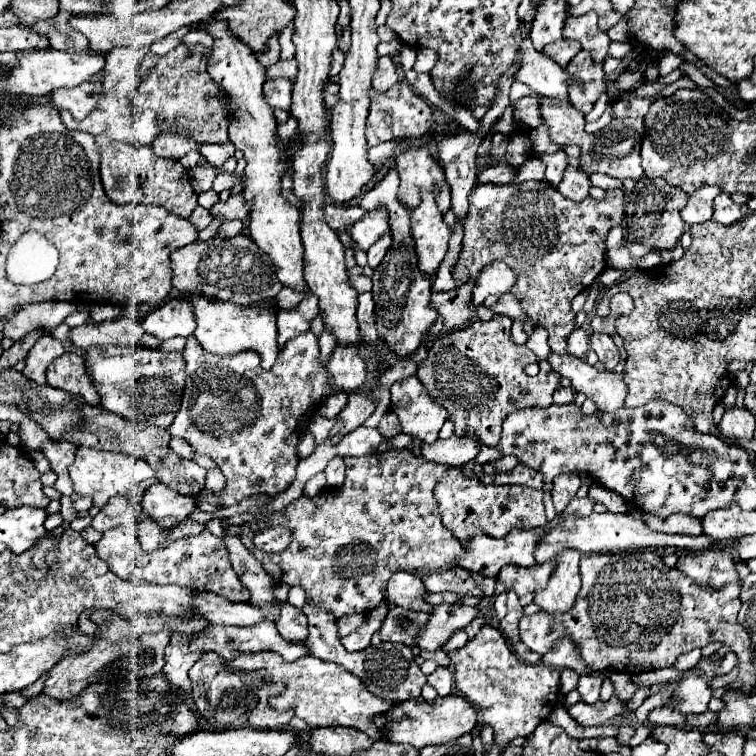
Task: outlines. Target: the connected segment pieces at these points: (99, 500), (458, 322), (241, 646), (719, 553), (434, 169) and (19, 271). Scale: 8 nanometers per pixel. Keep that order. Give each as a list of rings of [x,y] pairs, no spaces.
[[[79,447],[77,457],[71,465],[71,479],[73,479],[73,485],[75,485],[75,493],[91,497],[93,505],[99,507],[99,509],[111,497],[127,495],[133,487],[137,487],[139,483],[143,483],[151,477],[155,477],[155,471],[143,459],[107,453],[107,451],[97,451],[97,449],[91,449],[91,447]]]
[[[473,281],[453,289],[453,291],[439,291],[431,295],[431,307],[443,317],[443,325],[447,331],[463,329],[467,321],[473,319],[475,307],[467,305],[471,299],[471,285]]]
[[[261,621],[249,627],[227,627],[227,625],[213,625],[207,627],[203,633],[199,633],[199,637],[195,637],[189,645],[189,651],[215,651],[217,655],[225,657],[225,659],[233,659],[239,653],[259,653],[259,651],[275,651],[279,653],[285,661],[295,661],[299,657],[303,657],[307,653],[307,645],[291,645],[291,641],[283,641],[283,637],[279,635],[275,623],[271,621]]]
[[[705,549],[703,553],[685,553],[677,561],[681,569],[693,581],[705,585],[727,585],[739,581],[733,557],[723,549]]]
[[[413,147],[401,153],[395,159],[395,165],[401,179],[401,185],[397,191],[401,205],[415,209],[421,203],[419,191],[429,189],[435,195],[439,211],[441,213],[449,211],[451,197],[449,197],[449,185],[445,181],[443,167],[427,147]]]
[[[37,231],[23,233],[19,243],[13,243],[11,251],[17,251],[17,255],[11,257],[11,277],[17,277],[19,285],[37,285],[47,281],[59,265],[55,245]]]

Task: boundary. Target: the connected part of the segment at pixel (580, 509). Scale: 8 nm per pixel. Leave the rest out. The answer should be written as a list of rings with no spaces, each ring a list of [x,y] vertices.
[[[585,497],[585,499],[573,499],[571,503],[569,503],[569,507],[565,509],[565,513],[563,515],[557,515],[553,521],[549,521],[549,525],[551,523],[559,523],[559,519],[563,519],[563,517],[567,517],[567,515],[571,515],[571,513],[579,513],[581,517],[585,515],[591,515],[593,513],[593,507],[595,507],[595,501],[593,499],[589,499],[589,497]]]

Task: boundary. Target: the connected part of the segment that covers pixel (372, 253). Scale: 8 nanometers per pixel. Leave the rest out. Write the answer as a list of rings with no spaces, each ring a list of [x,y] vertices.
[[[387,231],[377,243],[373,243],[371,247],[369,247],[369,251],[367,251],[367,263],[369,263],[369,267],[377,267],[379,263],[381,263],[381,259],[385,257],[385,253],[387,253],[387,249],[391,247],[391,231]]]

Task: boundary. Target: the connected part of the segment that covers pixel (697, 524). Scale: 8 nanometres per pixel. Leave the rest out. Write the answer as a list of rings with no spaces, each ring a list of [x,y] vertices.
[[[647,515],[645,521],[651,529],[663,531],[663,533],[679,533],[679,535],[701,535],[703,533],[701,521],[695,517],[687,517],[687,515],[671,515],[667,519]]]

